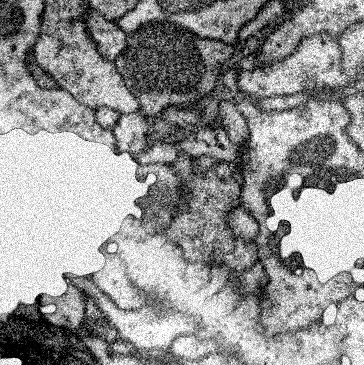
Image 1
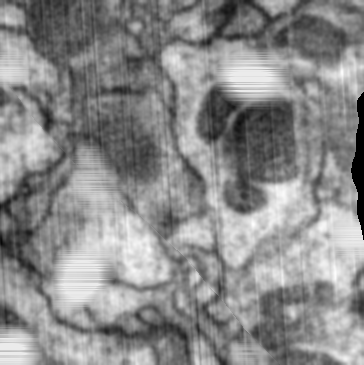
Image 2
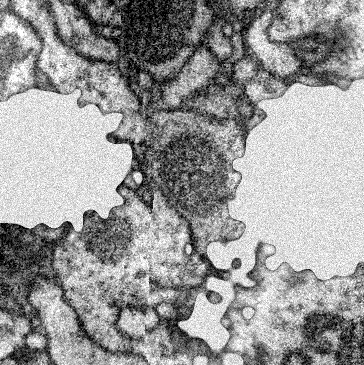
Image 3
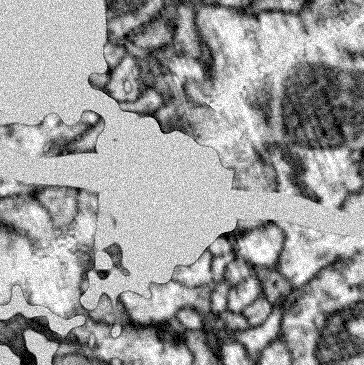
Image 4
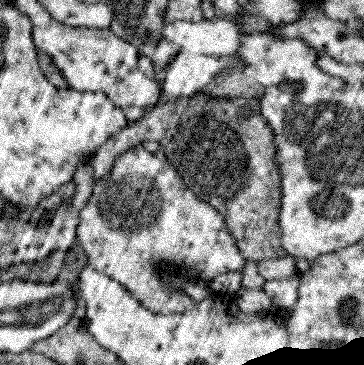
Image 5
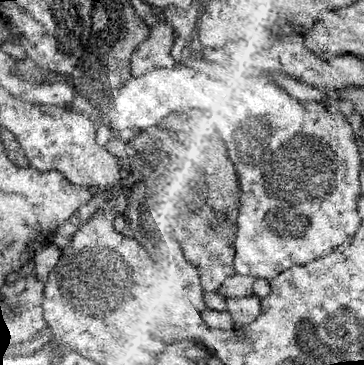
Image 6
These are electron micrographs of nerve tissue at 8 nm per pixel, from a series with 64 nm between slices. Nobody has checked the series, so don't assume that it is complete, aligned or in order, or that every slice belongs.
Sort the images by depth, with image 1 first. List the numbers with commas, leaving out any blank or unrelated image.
1, 4, 2, 3, 5, 6

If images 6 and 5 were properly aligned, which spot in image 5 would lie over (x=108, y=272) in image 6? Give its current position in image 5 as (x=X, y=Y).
(x=143, y=196)

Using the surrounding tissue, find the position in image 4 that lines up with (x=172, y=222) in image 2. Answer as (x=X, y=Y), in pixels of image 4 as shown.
(x=235, y=237)

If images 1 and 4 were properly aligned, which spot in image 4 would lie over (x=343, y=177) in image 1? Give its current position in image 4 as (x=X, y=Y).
(x=324, y=75)

